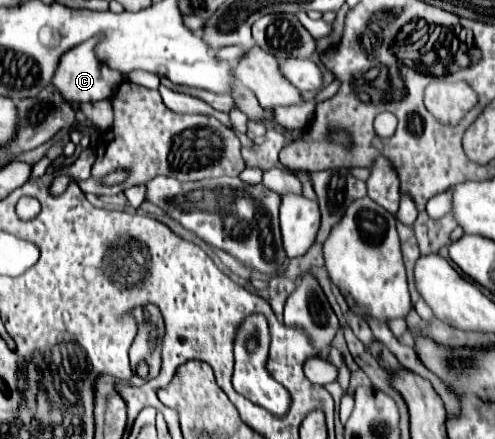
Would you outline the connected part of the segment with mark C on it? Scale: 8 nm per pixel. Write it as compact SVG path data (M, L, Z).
M96 38L86 40L84 44L68 50L62 60L60 66L52 78L52 84L56 86L56 90L60 90L60 94L64 94L64 98L68 98L68 102L72 102L72 106L82 104L82 102L98 102L98 100L106 100L110 98L118 86L122 84L122 74L116 70L108 70L106 66L102 66L96 56L94 56L94 44Z

